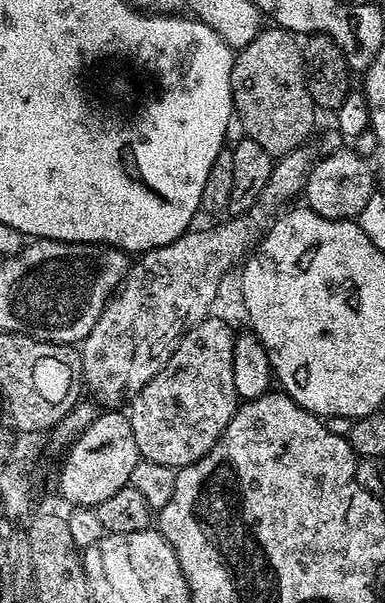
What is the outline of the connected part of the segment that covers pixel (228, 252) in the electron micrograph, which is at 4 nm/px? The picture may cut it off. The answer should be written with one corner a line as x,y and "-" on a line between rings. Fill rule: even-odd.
306,144
291,152
280,155
273,163
271,180
263,187
259,200
247,212
234,214
228,220
213,226
210,230
190,229
181,234
171,244
163,244
154,250
144,251
130,265
128,275
117,288
116,294
109,299
103,308
99,320
95,320
95,328
80,343
81,373
84,385
94,399
105,408
121,408
145,387
158,372
171,360
177,345
185,337
192,326
197,326
209,317
208,309
211,300
218,291
219,282
229,270
236,270
245,259
256,250
258,244
265,239
266,232
278,217
279,209
290,205
293,197
300,195
305,189
305,182
315,165
312,145

